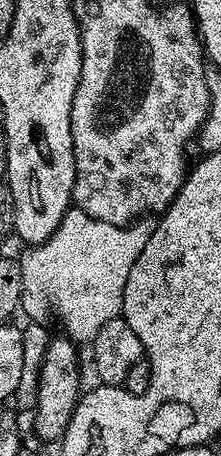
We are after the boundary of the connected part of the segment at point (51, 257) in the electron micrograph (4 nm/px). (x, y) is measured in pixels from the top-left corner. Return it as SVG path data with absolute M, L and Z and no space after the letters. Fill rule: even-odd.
M71 206L62 217L58 229L46 240L24 249L18 255L22 269L22 297L20 306L23 314L28 314L32 321L44 321L48 315L48 307L56 314L65 336L77 345L87 344L106 325L106 321L121 318L126 293L126 277L130 277L130 269L134 269L134 261L138 261L138 253L146 249L146 241L150 241L150 233L154 233L155 222L151 218L141 217L135 223L123 227L110 225L106 221L98 221L90 217L78 206Z

